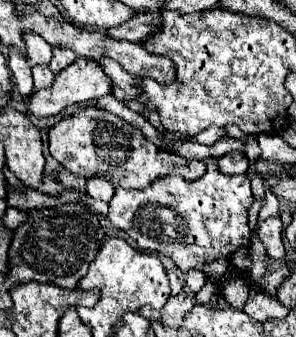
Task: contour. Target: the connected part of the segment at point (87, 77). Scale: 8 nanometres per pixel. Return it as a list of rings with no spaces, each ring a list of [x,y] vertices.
[[[77,58],[71,66],[67,66],[65,70],[61,70],[59,74],[55,74],[55,80],[51,84],[51,88],[43,88],[33,92],[27,98],[27,110],[37,116],[37,118],[47,118],[47,116],[55,116],[61,110],[65,110],[71,104],[81,104],[81,102],[89,102],[89,100],[97,100],[101,96],[111,94],[111,82],[107,80],[105,72],[99,68],[99,64],[95,60],[87,60],[87,58]]]

